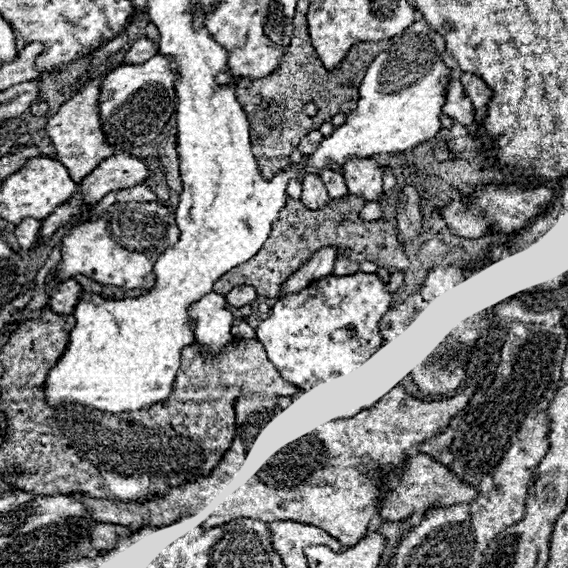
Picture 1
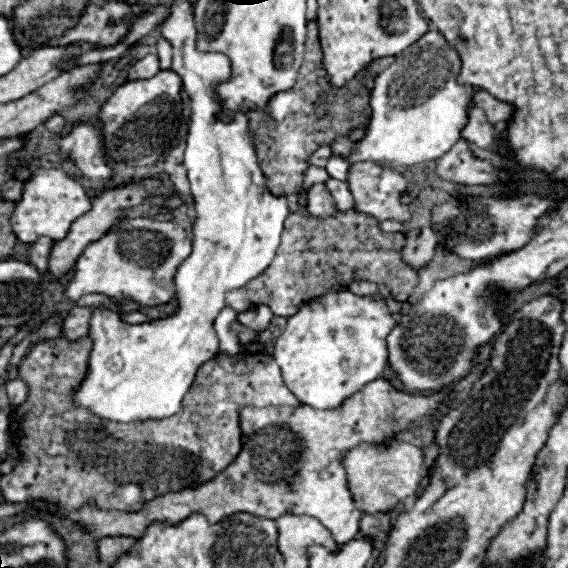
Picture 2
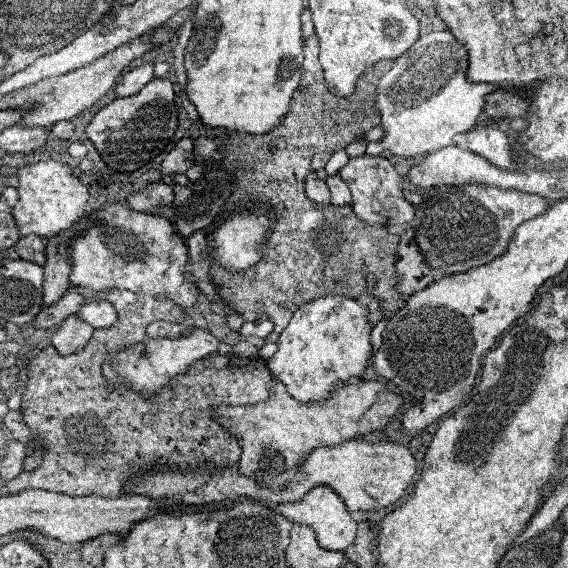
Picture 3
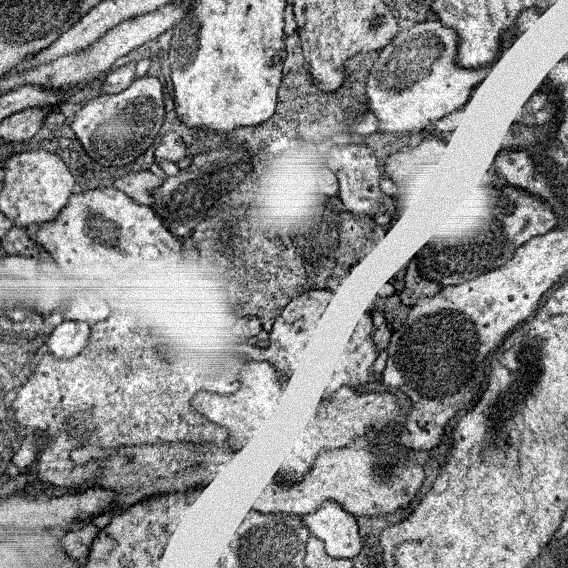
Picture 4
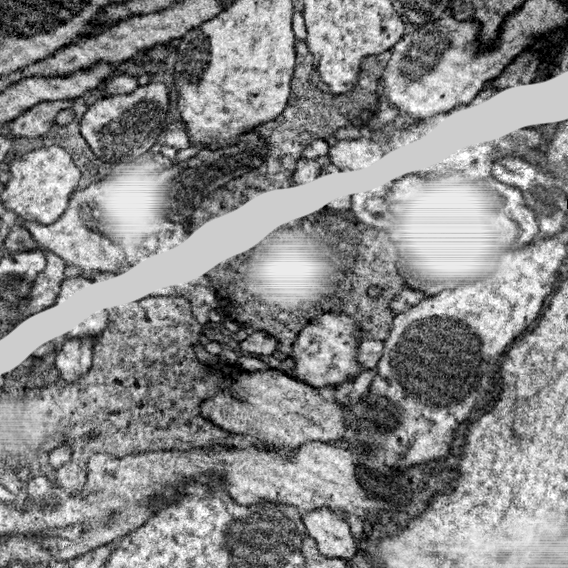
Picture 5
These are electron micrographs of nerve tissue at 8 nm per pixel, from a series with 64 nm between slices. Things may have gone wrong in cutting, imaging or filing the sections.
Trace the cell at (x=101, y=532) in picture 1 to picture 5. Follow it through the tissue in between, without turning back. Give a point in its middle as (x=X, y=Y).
(x=90, y=565)

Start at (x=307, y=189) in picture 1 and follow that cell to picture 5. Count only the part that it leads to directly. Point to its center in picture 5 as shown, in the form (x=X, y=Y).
(x=307, y=173)

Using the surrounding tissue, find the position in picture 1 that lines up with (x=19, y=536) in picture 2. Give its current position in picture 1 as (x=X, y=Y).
(x=3, y=516)

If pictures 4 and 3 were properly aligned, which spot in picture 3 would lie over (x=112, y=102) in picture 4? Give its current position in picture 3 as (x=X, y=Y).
(x=124, y=110)

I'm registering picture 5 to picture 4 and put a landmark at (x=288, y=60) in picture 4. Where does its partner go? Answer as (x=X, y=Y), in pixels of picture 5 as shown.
(x=299, y=61)

